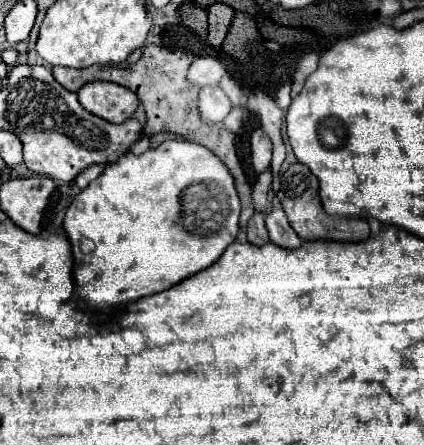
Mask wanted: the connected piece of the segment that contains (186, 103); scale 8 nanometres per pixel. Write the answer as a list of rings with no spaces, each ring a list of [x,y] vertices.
[[[147,44],[143,48],[143,56],[139,58],[139,62],[135,62],[135,66],[127,66],[127,68],[119,68],[119,66],[91,66],[91,68],[83,68],[83,70],[75,70],[75,68],[59,68],[55,66],[51,72],[55,76],[55,80],[71,90],[77,92],[83,84],[93,82],[93,80],[109,80],[115,84],[121,84],[129,90],[133,90],[139,98],[139,102],[143,104],[145,112],[147,112],[147,124],[145,124],[145,136],[157,134],[157,132],[173,132],[173,134],[181,134],[187,140],[193,140],[205,148],[209,148],[231,172],[233,180],[235,180],[235,188],[241,200],[241,218],[239,218],[239,226],[241,230],[245,230],[247,220],[255,214],[253,204],[251,204],[251,186],[239,166],[239,158],[233,146],[233,134],[227,132],[223,128],[223,124],[205,124],[199,114],[197,114],[197,86],[191,86],[185,80],[185,72],[191,64],[191,54],[183,52],[183,50],[167,50],[167,48],[159,48],[155,44]]]

